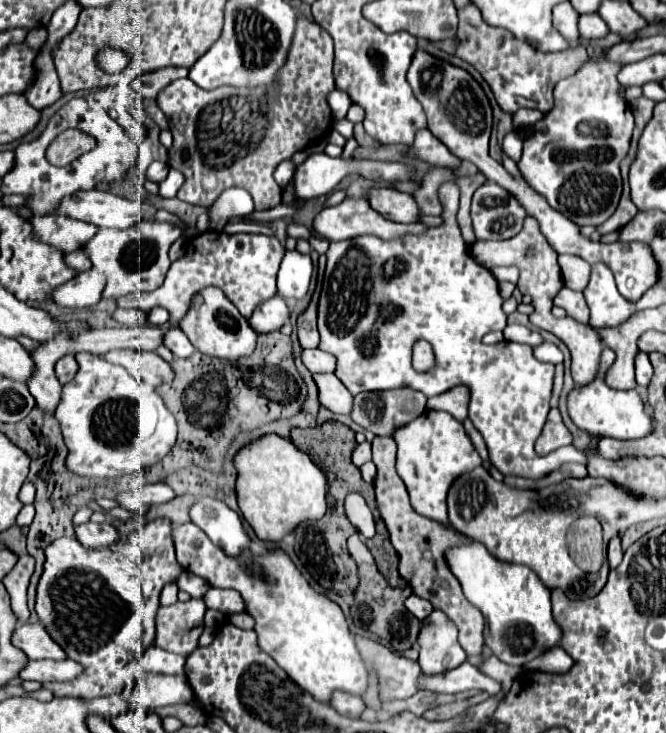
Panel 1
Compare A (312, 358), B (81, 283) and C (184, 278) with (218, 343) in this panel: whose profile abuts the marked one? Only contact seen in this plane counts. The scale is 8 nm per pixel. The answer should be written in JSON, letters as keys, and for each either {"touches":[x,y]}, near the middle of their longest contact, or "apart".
{"A":"apart","B":"apart","C":{"touches":[223,293]}}

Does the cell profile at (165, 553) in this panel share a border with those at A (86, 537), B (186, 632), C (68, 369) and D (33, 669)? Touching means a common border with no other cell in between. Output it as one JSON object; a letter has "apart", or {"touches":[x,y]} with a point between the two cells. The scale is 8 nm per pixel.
{"A":{"touches":[93,548]},"B":{"touches":[155,624]},"C":"apart","D":{"touches":[70,679]}}

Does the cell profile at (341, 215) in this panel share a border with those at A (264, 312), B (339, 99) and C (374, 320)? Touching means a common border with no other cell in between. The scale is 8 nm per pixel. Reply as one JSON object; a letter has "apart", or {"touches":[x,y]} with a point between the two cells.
{"A":"apart","B":"apart","C":{"touches":[379,236]}}

